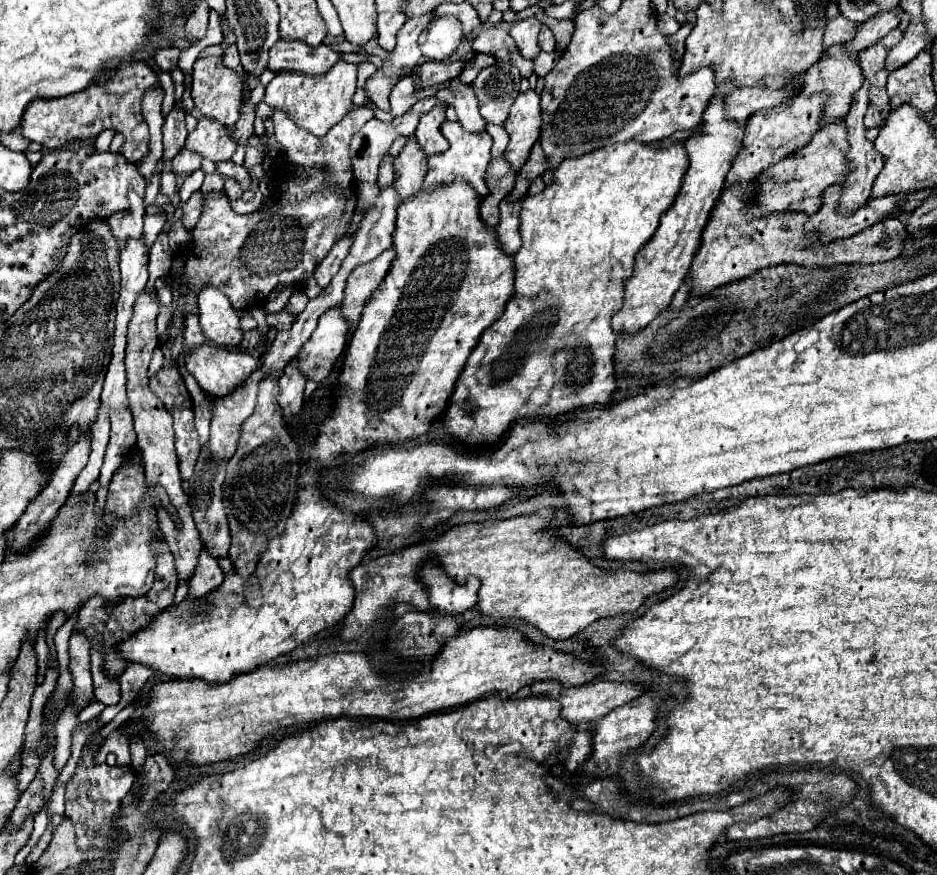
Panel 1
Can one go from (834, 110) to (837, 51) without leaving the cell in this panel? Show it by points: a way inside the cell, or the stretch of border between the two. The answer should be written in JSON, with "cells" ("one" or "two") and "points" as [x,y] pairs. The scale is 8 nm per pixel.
{"cells":"one","points":[[853,75]]}

